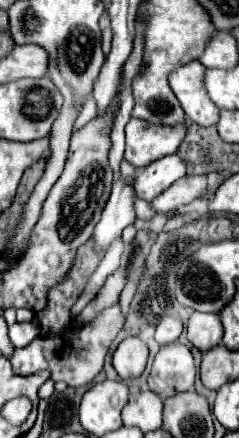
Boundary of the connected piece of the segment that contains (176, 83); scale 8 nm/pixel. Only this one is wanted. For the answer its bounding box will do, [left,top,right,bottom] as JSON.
[169,60,219,126]

